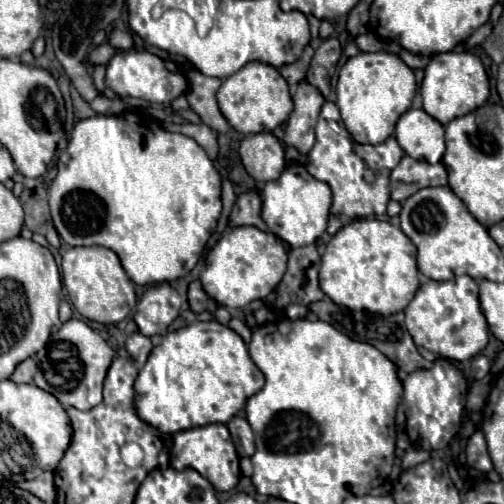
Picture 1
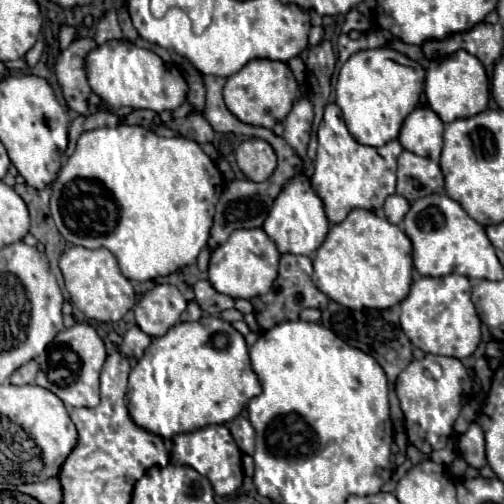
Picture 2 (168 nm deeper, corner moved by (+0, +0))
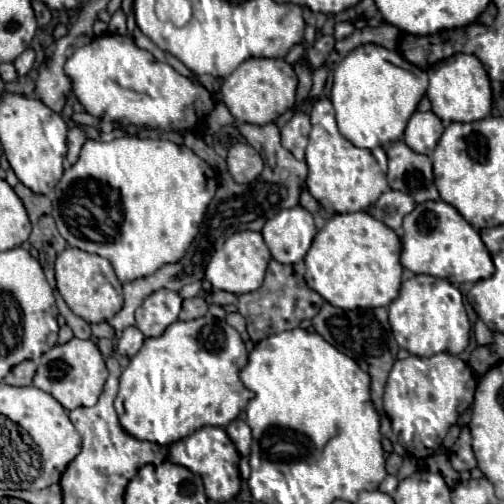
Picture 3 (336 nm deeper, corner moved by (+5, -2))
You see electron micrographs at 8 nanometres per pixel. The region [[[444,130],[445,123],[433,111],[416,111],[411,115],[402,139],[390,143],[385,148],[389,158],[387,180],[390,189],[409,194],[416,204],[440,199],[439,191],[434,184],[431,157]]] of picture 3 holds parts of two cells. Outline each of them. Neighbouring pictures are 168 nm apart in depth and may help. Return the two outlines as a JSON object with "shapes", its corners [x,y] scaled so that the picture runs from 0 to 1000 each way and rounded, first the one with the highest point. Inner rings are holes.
{"shapes":[[[[825,220],[810,240],[798,278],[821,302],[855,313],[881,258],[883,244],[859,220]]],[[[798,276],[774,284],[764,302],[772,313],[768,357],[774,375],[812,385],[825,405],[873,395],[853,312],[821,302]]]]}

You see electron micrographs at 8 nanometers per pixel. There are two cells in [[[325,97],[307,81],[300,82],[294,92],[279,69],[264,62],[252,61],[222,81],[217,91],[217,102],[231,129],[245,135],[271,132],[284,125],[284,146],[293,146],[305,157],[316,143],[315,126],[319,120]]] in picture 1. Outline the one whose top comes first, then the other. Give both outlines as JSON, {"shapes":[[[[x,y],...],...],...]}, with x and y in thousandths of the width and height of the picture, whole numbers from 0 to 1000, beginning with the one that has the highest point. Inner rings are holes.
{"shapes":[[[[500,121],[440,161],[431,181],[431,202],[458,256],[486,268],[538,262],[563,248],[581,218],[581,188],[554,137],[524,123]]],[[[609,161],[595,163],[579,183],[581,218],[563,244],[563,290],[581,290],[605,312],[627,284],[625,250],[645,192]]]]}

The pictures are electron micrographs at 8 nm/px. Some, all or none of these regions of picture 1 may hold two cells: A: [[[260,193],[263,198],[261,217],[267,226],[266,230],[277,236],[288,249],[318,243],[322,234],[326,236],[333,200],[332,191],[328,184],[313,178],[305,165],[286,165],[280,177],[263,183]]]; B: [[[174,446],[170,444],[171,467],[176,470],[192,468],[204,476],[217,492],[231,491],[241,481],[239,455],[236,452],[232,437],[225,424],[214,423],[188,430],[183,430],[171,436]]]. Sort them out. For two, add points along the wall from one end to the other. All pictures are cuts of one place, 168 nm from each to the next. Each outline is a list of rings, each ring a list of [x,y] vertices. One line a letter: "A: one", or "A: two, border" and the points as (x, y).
A: one
B: one

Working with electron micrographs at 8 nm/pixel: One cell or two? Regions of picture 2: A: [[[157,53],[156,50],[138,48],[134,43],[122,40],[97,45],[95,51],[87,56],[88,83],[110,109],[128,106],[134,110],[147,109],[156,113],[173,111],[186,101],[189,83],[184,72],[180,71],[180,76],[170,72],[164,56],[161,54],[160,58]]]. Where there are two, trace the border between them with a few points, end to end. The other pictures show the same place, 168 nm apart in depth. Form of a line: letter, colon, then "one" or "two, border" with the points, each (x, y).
A: one

